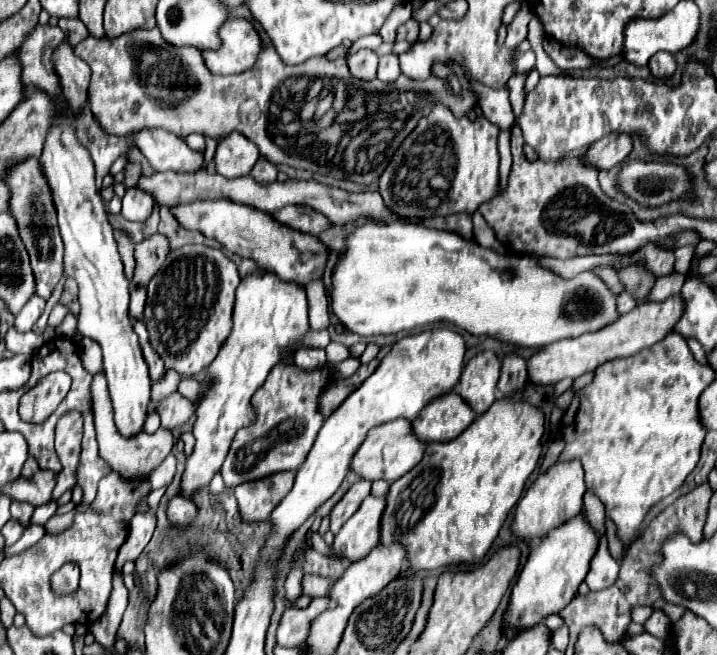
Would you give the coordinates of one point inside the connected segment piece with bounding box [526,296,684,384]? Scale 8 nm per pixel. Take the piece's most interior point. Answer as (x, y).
(647, 324)

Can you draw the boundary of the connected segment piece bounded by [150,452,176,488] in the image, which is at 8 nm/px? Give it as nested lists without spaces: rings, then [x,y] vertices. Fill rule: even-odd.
[[[170,452],[170,454],[166,456],[166,460],[154,470],[154,474],[152,474],[152,478],[150,478],[152,488],[160,488],[160,486],[170,484],[174,472],[176,472],[176,456]]]

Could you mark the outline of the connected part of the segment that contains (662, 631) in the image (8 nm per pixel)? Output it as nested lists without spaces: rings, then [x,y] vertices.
[[[654,610],[644,626],[646,626],[646,632],[654,634],[656,638],[666,638],[668,632],[670,632],[672,622],[670,622],[670,618],[662,610]]]

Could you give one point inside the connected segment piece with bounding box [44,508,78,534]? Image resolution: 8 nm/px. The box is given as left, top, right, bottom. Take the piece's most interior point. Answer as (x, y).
(60, 521)

